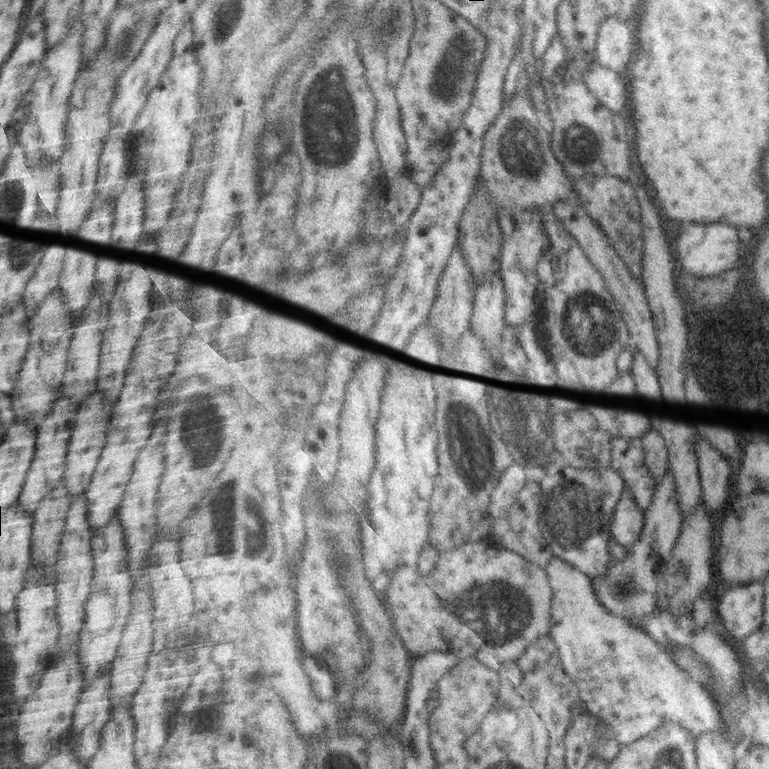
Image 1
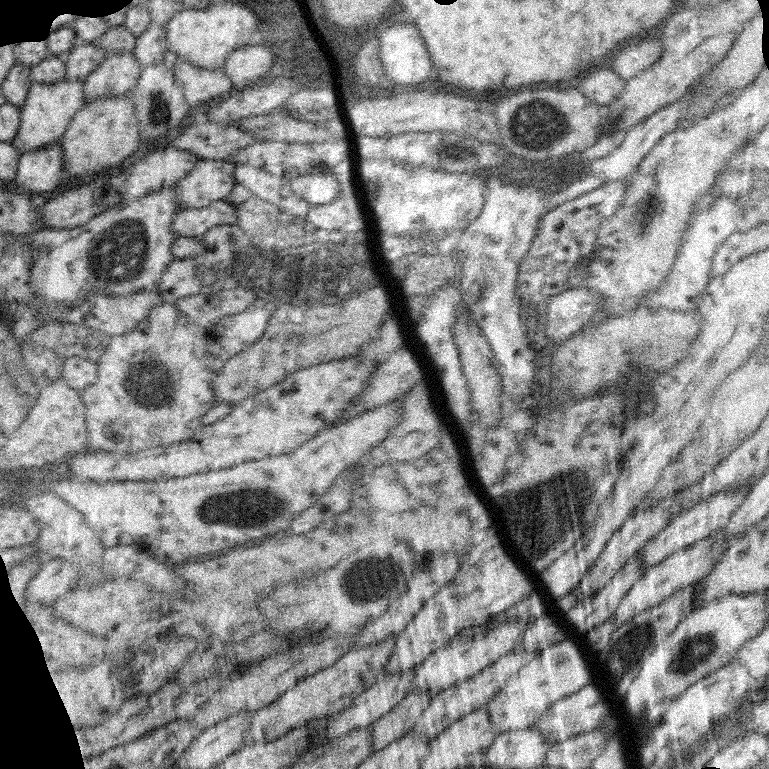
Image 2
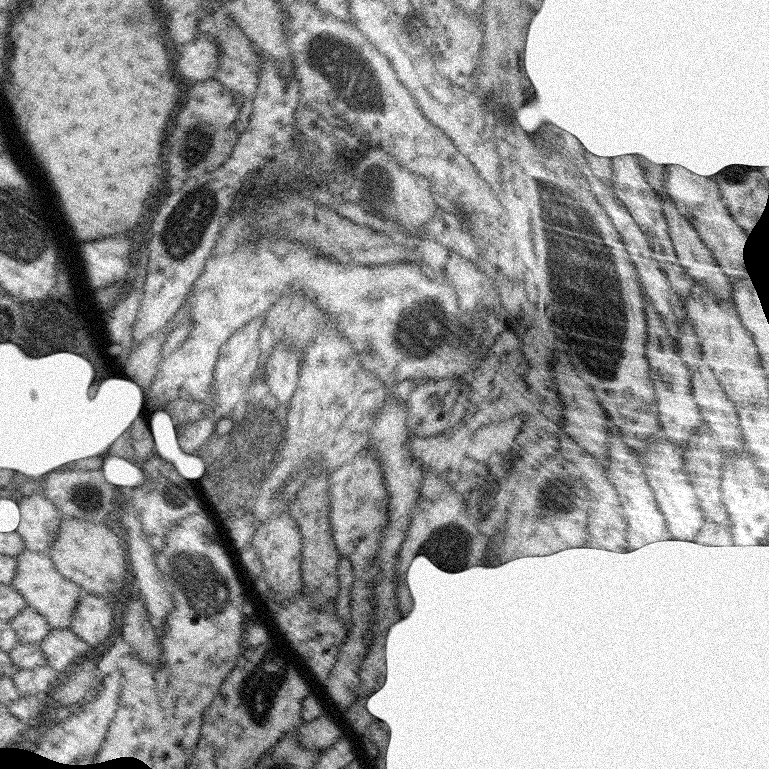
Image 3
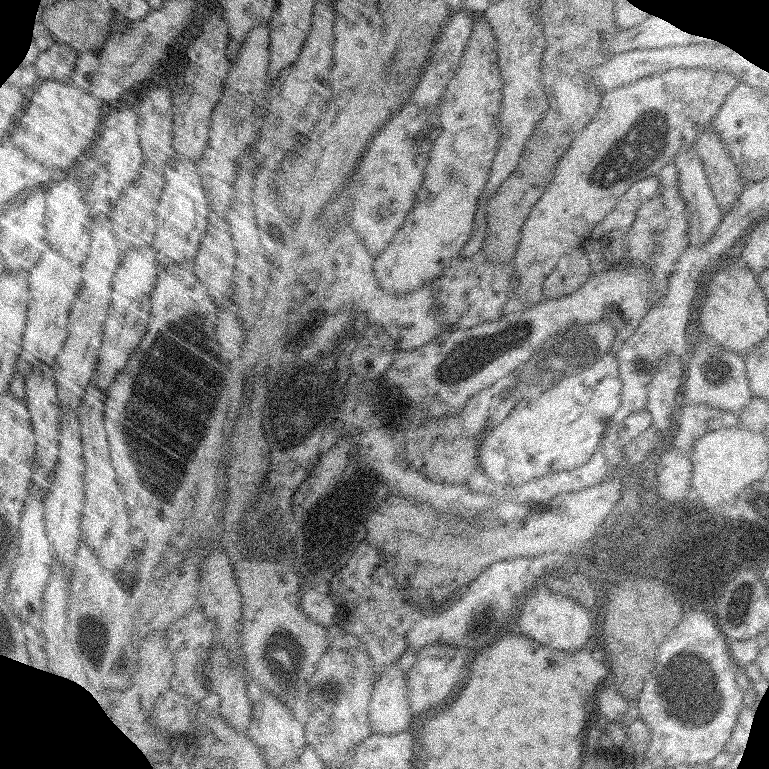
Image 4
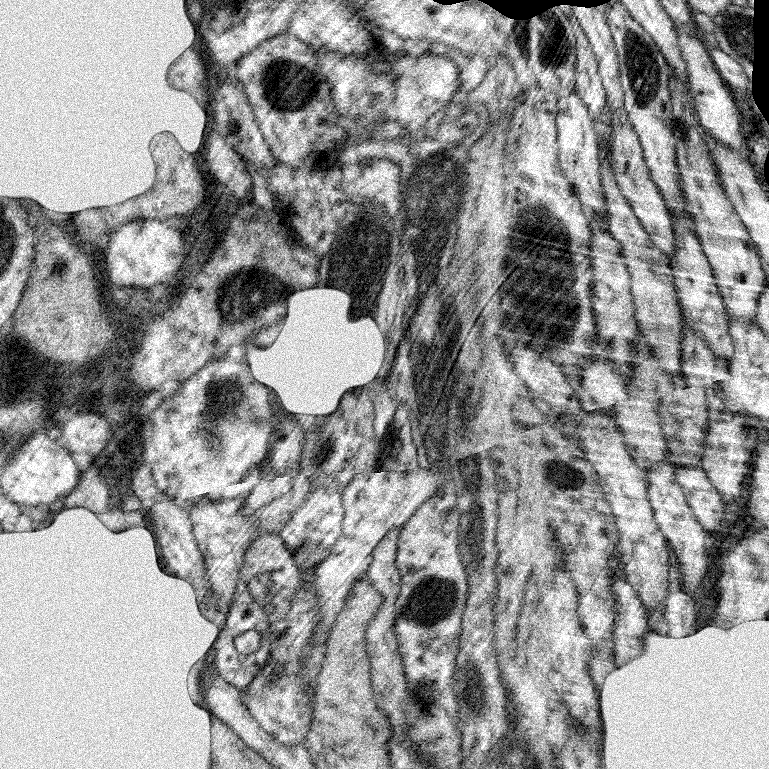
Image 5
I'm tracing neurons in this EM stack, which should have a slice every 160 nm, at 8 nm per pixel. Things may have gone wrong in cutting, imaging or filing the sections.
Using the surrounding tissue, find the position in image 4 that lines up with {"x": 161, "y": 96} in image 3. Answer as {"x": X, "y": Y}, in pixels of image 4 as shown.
{"x": 456, "y": 743}

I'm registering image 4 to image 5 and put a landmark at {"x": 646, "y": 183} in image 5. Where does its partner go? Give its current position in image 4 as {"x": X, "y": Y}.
{"x": 37, "y": 456}

